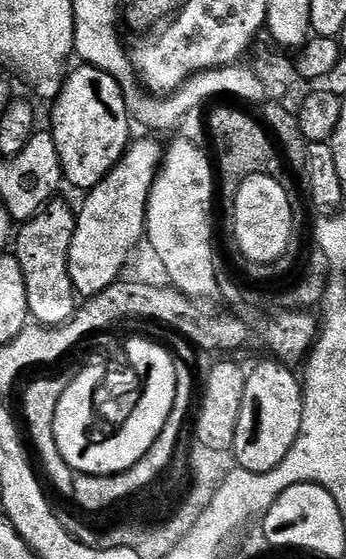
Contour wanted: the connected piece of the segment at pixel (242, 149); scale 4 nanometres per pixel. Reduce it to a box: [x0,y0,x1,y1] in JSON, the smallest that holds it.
[208,107,284,201]

